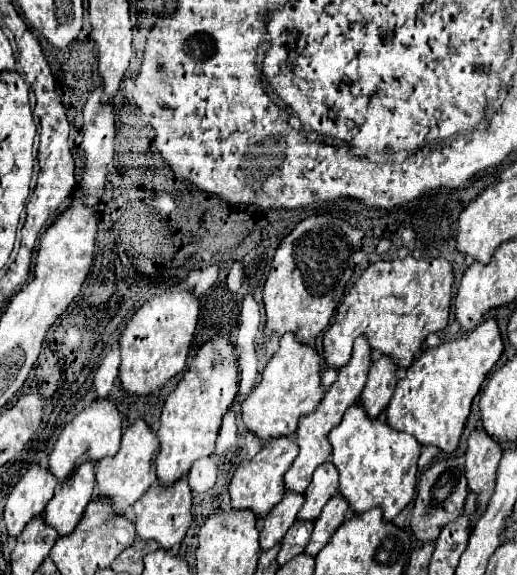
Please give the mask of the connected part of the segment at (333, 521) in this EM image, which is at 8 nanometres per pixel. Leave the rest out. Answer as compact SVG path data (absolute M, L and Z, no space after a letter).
M341 496L331 498L331 500L325 504L321 516L319 516L317 522L315 522L315 528L313 528L311 540L309 540L307 548L305 548L305 554L315 556L315 554L329 542L329 538L333 536L333 532L345 522L347 514L349 514L347 502L345 502Z

